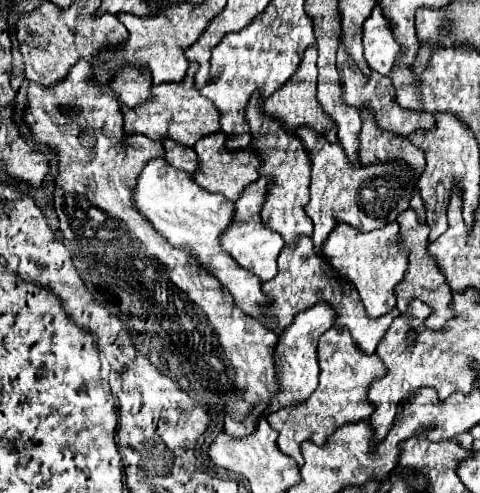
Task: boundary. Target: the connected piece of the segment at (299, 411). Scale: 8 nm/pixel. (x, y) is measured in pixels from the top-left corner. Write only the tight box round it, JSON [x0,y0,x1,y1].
[267,327,387,465]

